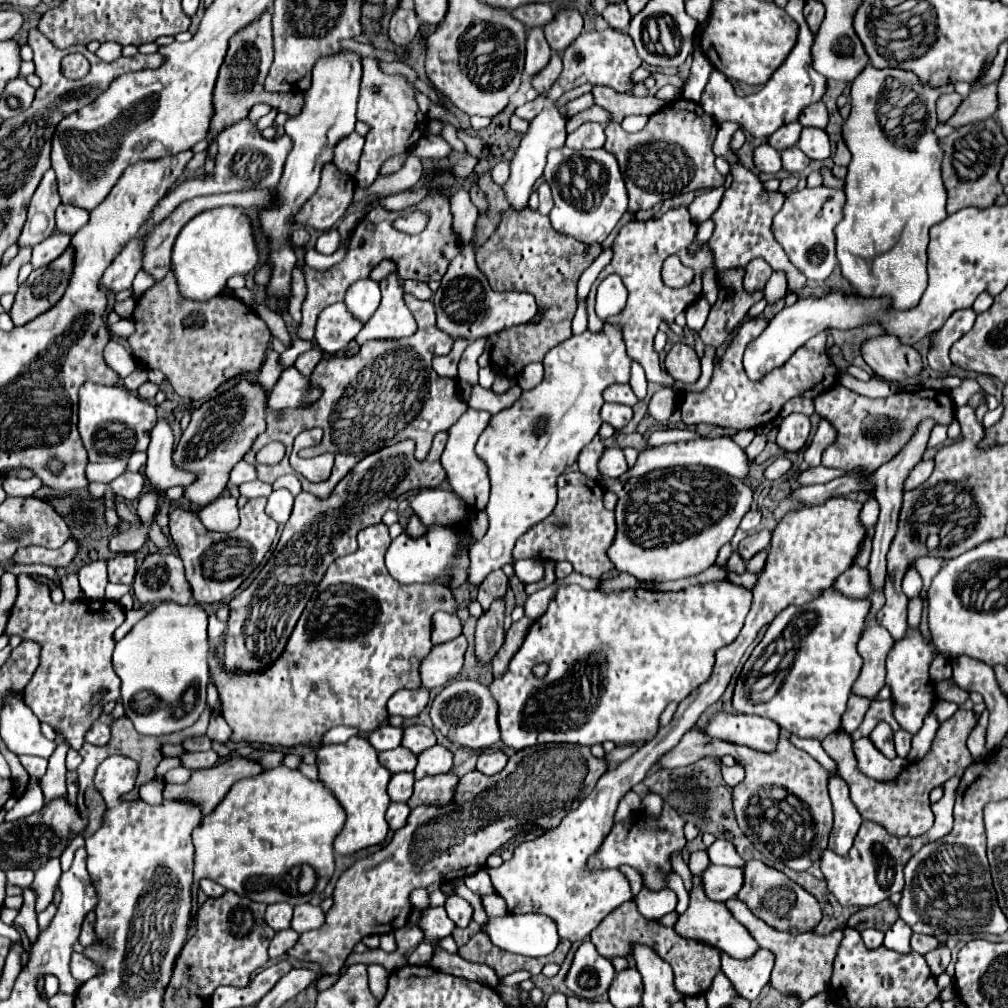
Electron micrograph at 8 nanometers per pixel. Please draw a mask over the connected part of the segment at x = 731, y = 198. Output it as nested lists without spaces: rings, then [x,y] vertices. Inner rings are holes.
[[[723,122],[719,126],[717,140],[713,144],[715,156],[725,158],[727,162],[735,162],[733,184],[723,194],[721,206],[711,216],[711,220],[715,222],[715,232],[713,232],[711,240],[709,240],[709,246],[711,246],[713,256],[715,256],[715,266],[717,268],[737,268],[737,266],[745,266],[755,256],[763,256],[763,260],[767,260],[773,270],[783,270],[787,274],[789,292],[799,292],[805,286],[805,276],[791,264],[791,260],[787,258],[785,250],[775,240],[773,230],[771,230],[773,216],[781,210],[781,206],[785,202],[785,196],[781,192],[769,192],[769,190],[765,190],[763,184],[761,184],[761,180],[739,162],[737,152],[731,148],[731,138],[733,138],[733,134],[737,130],[739,130],[739,124],[735,124],[735,122]]]

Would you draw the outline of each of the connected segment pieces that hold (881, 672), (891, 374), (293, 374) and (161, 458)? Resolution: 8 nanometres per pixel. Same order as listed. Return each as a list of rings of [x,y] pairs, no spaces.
[[[871,624],[865,628],[857,644],[857,650],[863,658],[863,668],[859,678],[853,684],[855,694],[867,696],[869,700],[873,700],[877,692],[885,686],[885,658],[893,644],[895,640],[883,626]]]
[[[881,334],[861,344],[863,360],[873,368],[877,376],[887,382],[907,382],[923,370],[921,356],[913,346],[905,346],[897,336]]]
[[[291,366],[281,374],[279,382],[271,390],[267,406],[271,410],[301,408],[315,404],[319,396],[321,396],[321,388],[313,386],[309,376],[303,376],[295,366]]]
[[[168,419],[159,420],[151,432],[151,444],[147,448],[145,476],[157,490],[167,490],[177,484],[193,484],[195,474],[173,462],[175,438]]]

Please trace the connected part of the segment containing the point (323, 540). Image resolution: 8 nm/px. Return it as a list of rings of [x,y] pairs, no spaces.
[[[439,432],[432,442],[431,454],[423,462],[417,462],[413,458],[415,446],[413,446],[411,440],[399,442],[395,446],[389,446],[389,448],[383,448],[375,454],[365,456],[359,464],[355,464],[355,468],[351,470],[351,478],[345,476],[335,486],[335,492],[331,494],[331,498],[319,500],[319,498],[311,496],[309,492],[301,492],[295,498],[293,514],[283,528],[283,534],[279,538],[277,548],[273,550],[273,556],[267,560],[267,564],[263,566],[259,576],[251,582],[251,586],[245,588],[239,596],[235,596],[229,602],[231,616],[229,616],[229,628],[227,628],[227,638],[225,638],[225,668],[227,668],[227,672],[231,672],[231,674],[263,672],[283,654],[285,644],[287,644],[287,640],[289,640],[307,600],[311,598],[313,590],[321,582],[329,564],[337,556],[345,556],[345,554],[355,552],[357,532],[367,528],[367,526],[373,526],[373,524],[381,522],[381,516],[389,508],[389,498],[399,498],[401,494],[409,492],[409,490],[415,490],[415,488],[417,490],[419,488],[421,490],[437,488],[445,480],[445,470],[443,470],[439,458],[441,458],[441,452],[443,452],[446,442],[447,432]]]

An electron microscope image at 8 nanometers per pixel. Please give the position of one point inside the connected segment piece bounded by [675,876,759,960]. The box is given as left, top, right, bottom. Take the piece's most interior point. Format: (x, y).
(708, 920)

